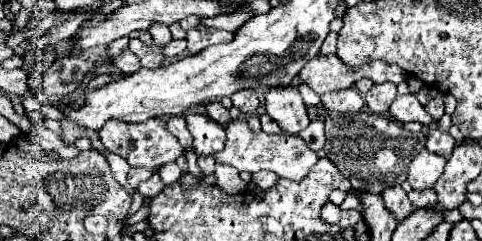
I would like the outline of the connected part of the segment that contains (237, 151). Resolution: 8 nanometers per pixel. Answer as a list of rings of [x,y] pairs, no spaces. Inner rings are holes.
[[[244,118],[232,120],[226,126],[226,146],[214,154],[218,164],[230,164],[236,170],[244,170],[244,172],[258,172],[260,170],[268,170],[276,172],[280,178],[288,178],[288,180],[298,181],[304,178],[310,170],[310,166],[314,166],[314,162],[318,160],[316,152],[308,148],[308,144],[300,138],[300,136],[290,136],[290,134],[280,134],[280,136],[270,136],[266,132],[252,132],[248,128],[248,122]]]

